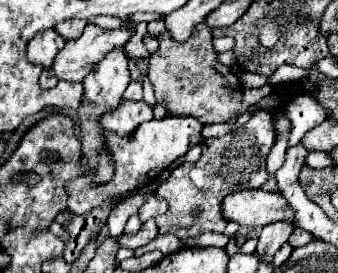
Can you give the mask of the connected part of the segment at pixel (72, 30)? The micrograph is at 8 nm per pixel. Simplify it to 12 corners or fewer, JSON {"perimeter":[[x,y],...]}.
{"perimeter":[[72,19],[54,27],[64,39],[82,35],[88,21]]}

